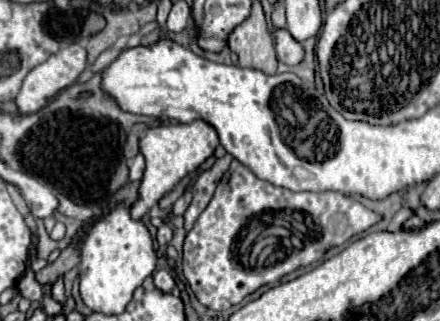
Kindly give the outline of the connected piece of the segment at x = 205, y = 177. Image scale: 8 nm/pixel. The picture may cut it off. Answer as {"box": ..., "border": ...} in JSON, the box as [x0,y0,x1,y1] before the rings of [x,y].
{"box":[184,154,234,230],"border":[[[226,154],[224,158],[218,158],[216,160],[216,164],[210,168],[210,170],[202,171],[198,180],[196,180],[196,184],[194,184],[194,200],[192,200],[192,204],[188,206],[188,210],[184,212],[184,226],[186,226],[186,230],[190,230],[192,228],[192,224],[194,224],[194,220],[200,216],[200,212],[208,206],[208,202],[210,202],[210,198],[213,197],[214,191],[218,182],[226,172],[226,168],[230,166],[230,162],[232,162],[234,158],[230,156],[230,154]]]}

